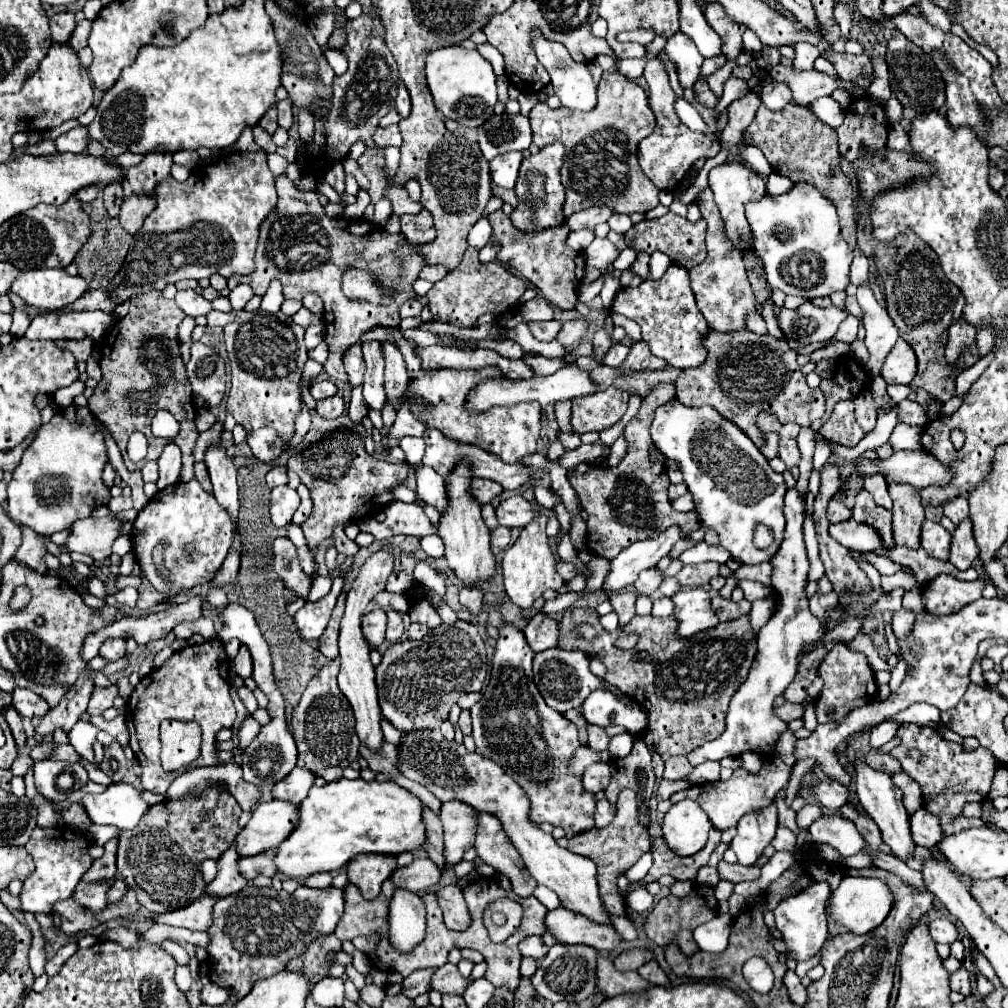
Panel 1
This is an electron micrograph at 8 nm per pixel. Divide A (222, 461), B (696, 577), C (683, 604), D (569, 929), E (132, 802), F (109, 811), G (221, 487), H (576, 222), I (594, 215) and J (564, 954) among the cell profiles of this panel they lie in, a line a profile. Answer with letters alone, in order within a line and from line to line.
A G
B
C
D
E F
H I
J

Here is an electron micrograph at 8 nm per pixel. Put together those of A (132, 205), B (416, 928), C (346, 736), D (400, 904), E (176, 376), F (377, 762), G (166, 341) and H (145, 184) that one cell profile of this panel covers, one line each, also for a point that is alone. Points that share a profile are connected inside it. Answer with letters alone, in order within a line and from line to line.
A
B D
C
E G
F
H

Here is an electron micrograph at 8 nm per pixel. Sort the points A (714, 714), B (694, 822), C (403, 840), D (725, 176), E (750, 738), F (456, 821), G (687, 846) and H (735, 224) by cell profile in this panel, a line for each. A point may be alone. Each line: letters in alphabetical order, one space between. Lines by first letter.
A
B G
C
D H
E
F

